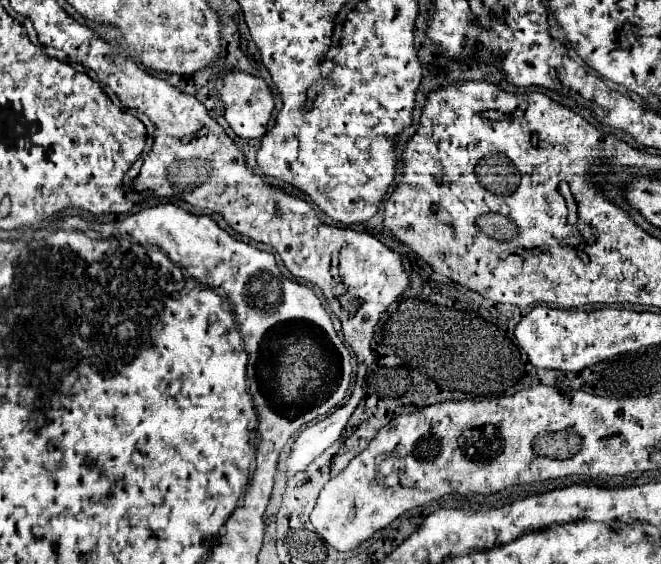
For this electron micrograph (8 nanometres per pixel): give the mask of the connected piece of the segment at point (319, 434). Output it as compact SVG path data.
M339 408L335 412L331 412L329 416L325 416L323 420L319 420L313 426L307 426L295 440L293 452L287 460L287 468L289 468L289 476L301 472L307 468L309 462L313 462L319 454L323 454L335 440L339 440L347 420L351 416L339 416Z

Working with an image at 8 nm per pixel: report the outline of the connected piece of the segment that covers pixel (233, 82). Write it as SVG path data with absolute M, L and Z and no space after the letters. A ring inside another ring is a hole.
M233 70L223 76L223 88L221 88L223 104L225 104L225 120L239 138L261 138L267 132L267 122L273 110L273 96L269 88L265 88L265 82L259 78L251 78L243 70Z

